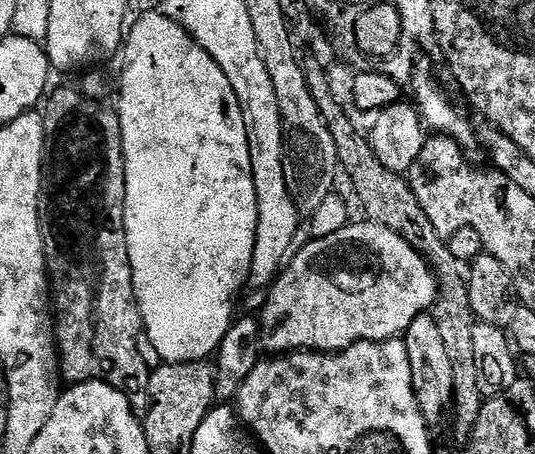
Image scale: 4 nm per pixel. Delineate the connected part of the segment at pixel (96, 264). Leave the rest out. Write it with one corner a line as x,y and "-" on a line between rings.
79,88
60,89
54,93
42,109
46,156
40,183
40,230
44,236
44,264
48,267
50,297
54,302
60,371
68,383
107,381
128,396
137,415
144,415
150,400
148,388
152,369
146,359
138,355
142,322
124,230
126,167
120,118
113,110
111,113
103,109
99,100
85,97

